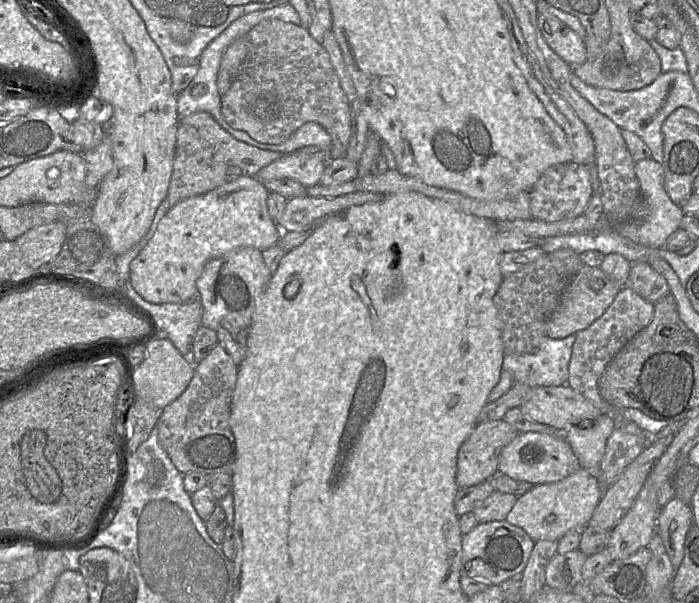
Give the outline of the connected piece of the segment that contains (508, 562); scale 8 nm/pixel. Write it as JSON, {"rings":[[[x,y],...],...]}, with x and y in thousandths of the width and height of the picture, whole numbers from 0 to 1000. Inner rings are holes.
{"rings":[[[722,862],[684,867],[671,884],[661,889],[660,954],[698,972],[715,970],[748,950],[764,900],[744,874]]]}

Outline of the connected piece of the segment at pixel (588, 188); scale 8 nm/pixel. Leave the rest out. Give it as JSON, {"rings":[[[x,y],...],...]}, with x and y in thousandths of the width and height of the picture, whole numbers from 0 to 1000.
{"rings":[[[820,267],[785,277],[758,315],[761,363],[780,368],[817,367],[835,353],[847,323],[847,275]]]}

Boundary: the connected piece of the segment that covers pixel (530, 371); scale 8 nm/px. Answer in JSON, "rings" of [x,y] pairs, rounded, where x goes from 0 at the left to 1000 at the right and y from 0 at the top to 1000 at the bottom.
{"rings":[[[814,556],[805,562],[790,562],[778,557],[774,564],[771,579],[761,587],[722,587],[718,614],[728,615],[737,633],[770,640],[804,640],[813,633],[813,610],[818,587],[818,574],[823,566],[823,556]]]}

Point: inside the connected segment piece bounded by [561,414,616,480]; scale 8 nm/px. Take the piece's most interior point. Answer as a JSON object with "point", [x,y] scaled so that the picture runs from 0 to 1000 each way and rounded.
{"point":[841,730]}

